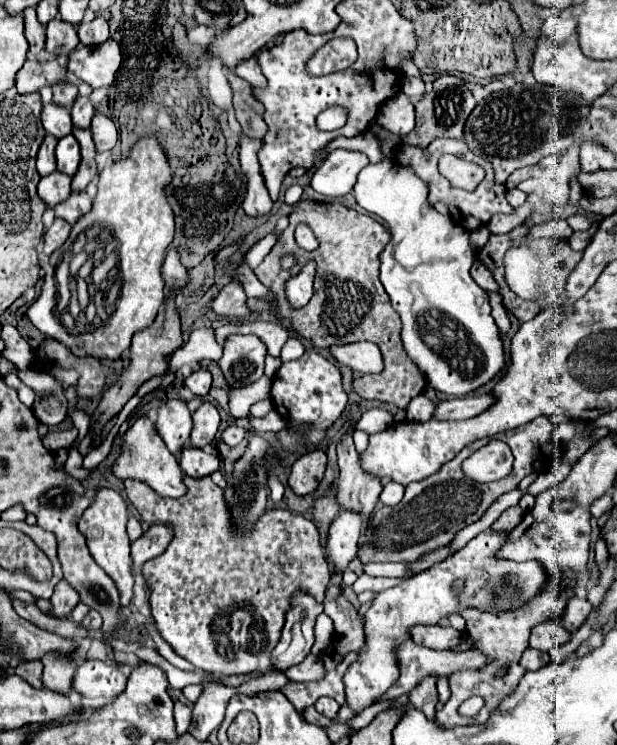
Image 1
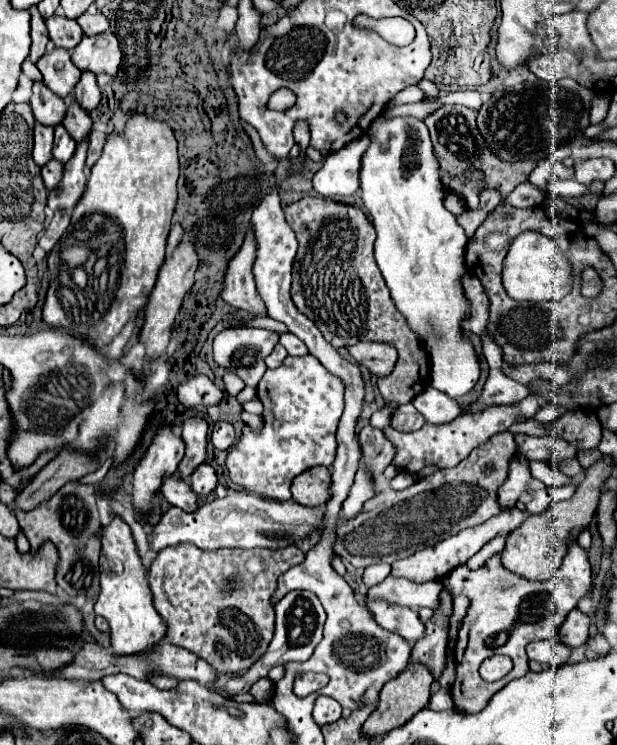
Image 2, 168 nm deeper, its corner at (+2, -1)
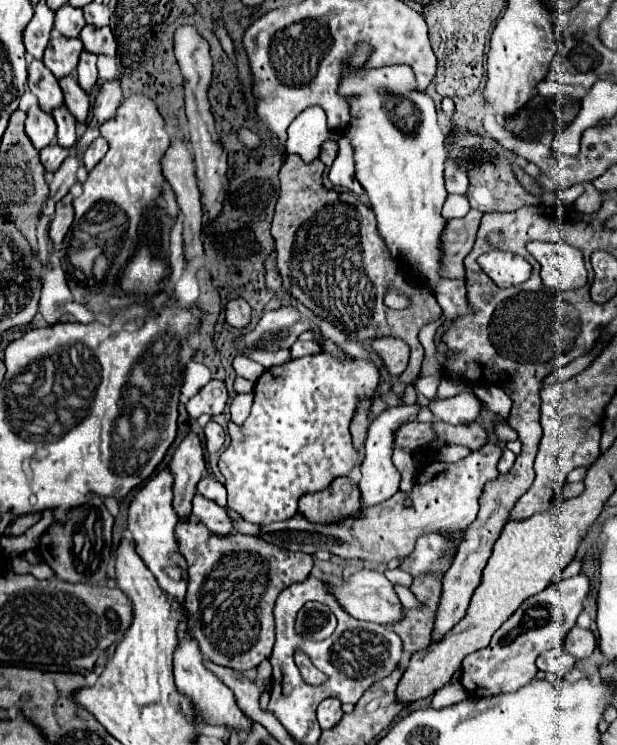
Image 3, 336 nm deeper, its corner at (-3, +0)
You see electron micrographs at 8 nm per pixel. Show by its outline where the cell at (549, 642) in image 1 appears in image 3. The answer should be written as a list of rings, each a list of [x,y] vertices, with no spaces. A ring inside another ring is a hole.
[[[551,649],[537,657],[539,671],[553,673],[557,679],[563,679],[571,671],[573,665],[575,665],[575,659],[569,653],[565,653],[563,649]]]

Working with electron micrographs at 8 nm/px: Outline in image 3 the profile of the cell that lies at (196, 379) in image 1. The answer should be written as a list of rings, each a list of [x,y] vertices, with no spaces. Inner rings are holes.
[[[209,381],[195,397],[187,403],[187,413],[191,419],[197,419],[199,415],[207,413],[211,417],[221,415],[227,405],[227,389],[223,381]]]

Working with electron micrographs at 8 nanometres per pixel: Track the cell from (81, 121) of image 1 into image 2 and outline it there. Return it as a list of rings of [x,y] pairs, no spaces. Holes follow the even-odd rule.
[[[82,72],[82,78],[80,82],[76,84],[74,88],[74,96],[76,96],[76,102],[86,110],[86,112],[92,112],[98,104],[100,104],[100,90],[98,90],[98,84],[96,84],[96,78],[94,74],[90,72]]]

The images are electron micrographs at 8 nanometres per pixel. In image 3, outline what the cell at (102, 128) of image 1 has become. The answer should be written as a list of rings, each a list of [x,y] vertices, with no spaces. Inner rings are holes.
[[[97,137],[97,139],[85,149],[85,153],[83,153],[83,165],[87,167],[87,171],[91,171],[91,169],[105,157],[107,149],[109,149],[109,145],[107,145],[107,139],[103,139],[103,137]]]

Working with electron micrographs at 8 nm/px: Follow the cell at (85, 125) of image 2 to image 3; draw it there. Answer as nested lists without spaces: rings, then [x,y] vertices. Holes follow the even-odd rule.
[[[75,75],[59,79],[59,85],[61,85],[63,93],[65,93],[65,107],[73,113],[73,117],[79,123],[85,123],[85,119],[89,115],[89,95],[81,89]]]

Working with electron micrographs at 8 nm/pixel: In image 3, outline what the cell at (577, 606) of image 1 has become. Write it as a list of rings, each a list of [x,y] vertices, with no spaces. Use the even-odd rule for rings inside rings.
[[[573,627],[571,633],[567,635],[565,639],[565,653],[573,655],[577,661],[579,659],[585,659],[593,653],[595,649],[595,635],[591,631],[585,631],[585,629],[579,629],[579,627]]]

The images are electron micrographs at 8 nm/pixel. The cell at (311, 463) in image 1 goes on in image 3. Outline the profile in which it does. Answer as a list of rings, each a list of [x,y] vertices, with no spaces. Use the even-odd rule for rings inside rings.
[[[339,477],[325,491],[313,493],[313,495],[303,495],[303,499],[299,501],[299,513],[305,519],[309,519],[311,523],[337,523],[347,517],[357,517],[361,513],[361,509],[363,509],[361,491],[357,487],[357,483],[349,477]]]

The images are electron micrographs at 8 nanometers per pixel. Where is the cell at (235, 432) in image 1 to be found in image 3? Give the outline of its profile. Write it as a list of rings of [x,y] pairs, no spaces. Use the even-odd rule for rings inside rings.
[[[209,421],[207,427],[203,429],[203,433],[205,433],[205,447],[207,447],[209,453],[215,453],[215,451],[219,451],[219,449],[223,447],[225,429],[223,429],[219,423]]]

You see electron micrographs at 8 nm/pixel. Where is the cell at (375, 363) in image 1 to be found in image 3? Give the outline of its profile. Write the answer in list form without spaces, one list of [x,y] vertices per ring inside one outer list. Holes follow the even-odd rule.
[[[381,337],[373,341],[373,349],[381,355],[385,361],[389,373],[393,377],[399,377],[409,363],[409,345],[403,339],[397,337]]]

